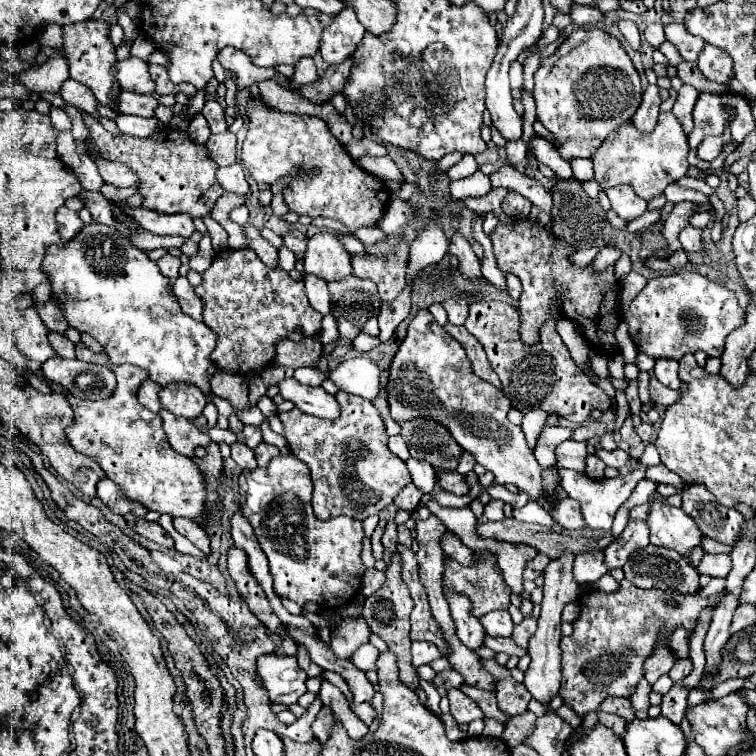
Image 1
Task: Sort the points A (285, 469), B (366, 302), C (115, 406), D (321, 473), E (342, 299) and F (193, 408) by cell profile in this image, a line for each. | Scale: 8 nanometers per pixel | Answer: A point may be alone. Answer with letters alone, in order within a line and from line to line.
A
B E
C
D
F

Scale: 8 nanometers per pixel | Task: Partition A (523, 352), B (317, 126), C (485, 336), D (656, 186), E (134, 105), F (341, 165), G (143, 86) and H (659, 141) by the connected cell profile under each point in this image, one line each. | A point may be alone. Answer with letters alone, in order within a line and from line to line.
A C
B F
D H
E
G

